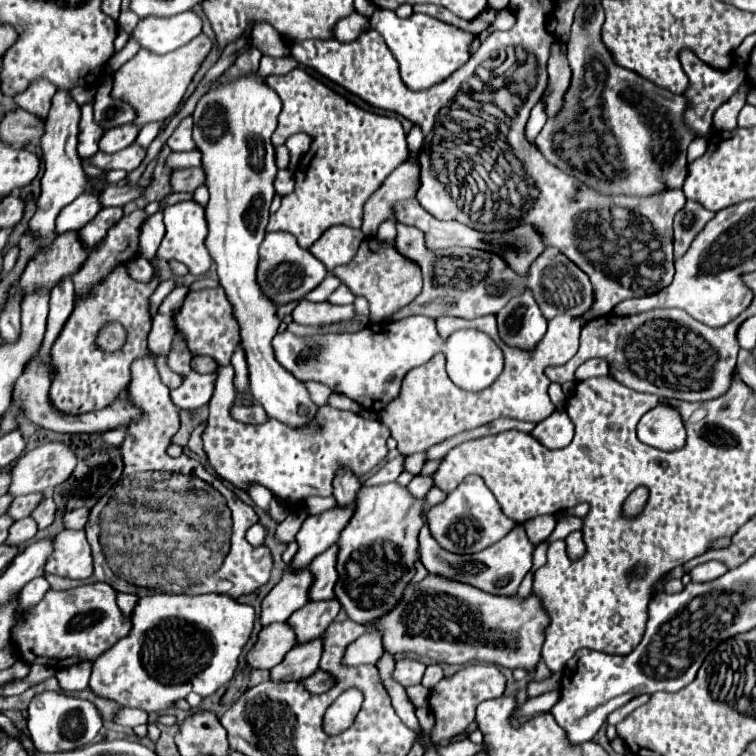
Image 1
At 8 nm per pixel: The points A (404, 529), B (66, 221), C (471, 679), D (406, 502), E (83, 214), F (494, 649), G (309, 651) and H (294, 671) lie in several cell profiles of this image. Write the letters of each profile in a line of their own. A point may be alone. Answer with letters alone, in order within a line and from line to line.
A D
B E
C
F
G H

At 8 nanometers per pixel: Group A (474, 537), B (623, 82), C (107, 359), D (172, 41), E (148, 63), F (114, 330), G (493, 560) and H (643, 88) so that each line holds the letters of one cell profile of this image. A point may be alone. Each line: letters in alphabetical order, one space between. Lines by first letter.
A
B H
C
D
E
F
G

